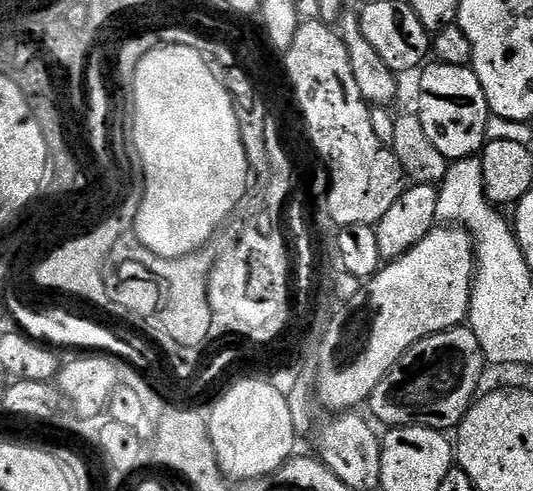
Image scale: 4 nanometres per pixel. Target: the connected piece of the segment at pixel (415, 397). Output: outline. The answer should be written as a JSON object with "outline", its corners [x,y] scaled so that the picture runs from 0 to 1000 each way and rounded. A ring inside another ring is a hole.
{"outline":[[[865,662],[803,682],[762,711],[732,760],[709,776],[698,807],[687,815],[689,827],[698,827],[696,851],[705,862],[722,862],[719,868],[728,874],[812,870],[831,880],[854,874],[895,811],[897,776],[910,743],[897,686],[889,686],[884,666]]]}

